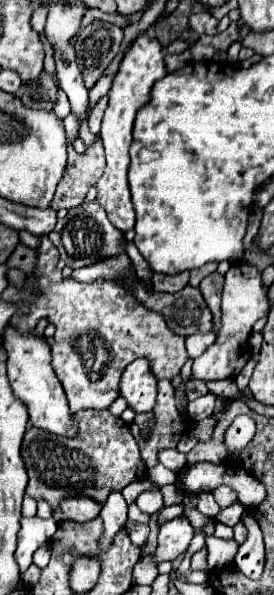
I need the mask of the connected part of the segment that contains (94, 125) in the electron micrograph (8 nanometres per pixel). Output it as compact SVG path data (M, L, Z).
M102 97L102 101L98 101L98 105L94 105L90 109L90 115L88 115L88 123L90 123L90 131L94 135L100 133L100 121L102 121L102 115L104 115L104 109L108 105L108 98Z

